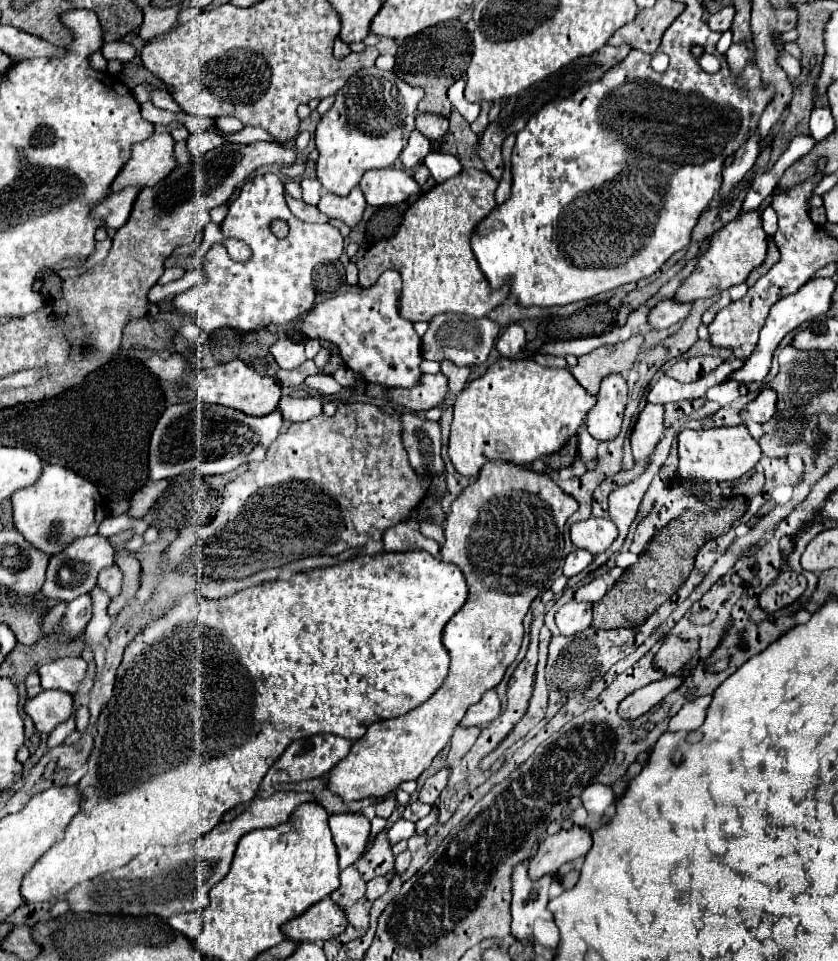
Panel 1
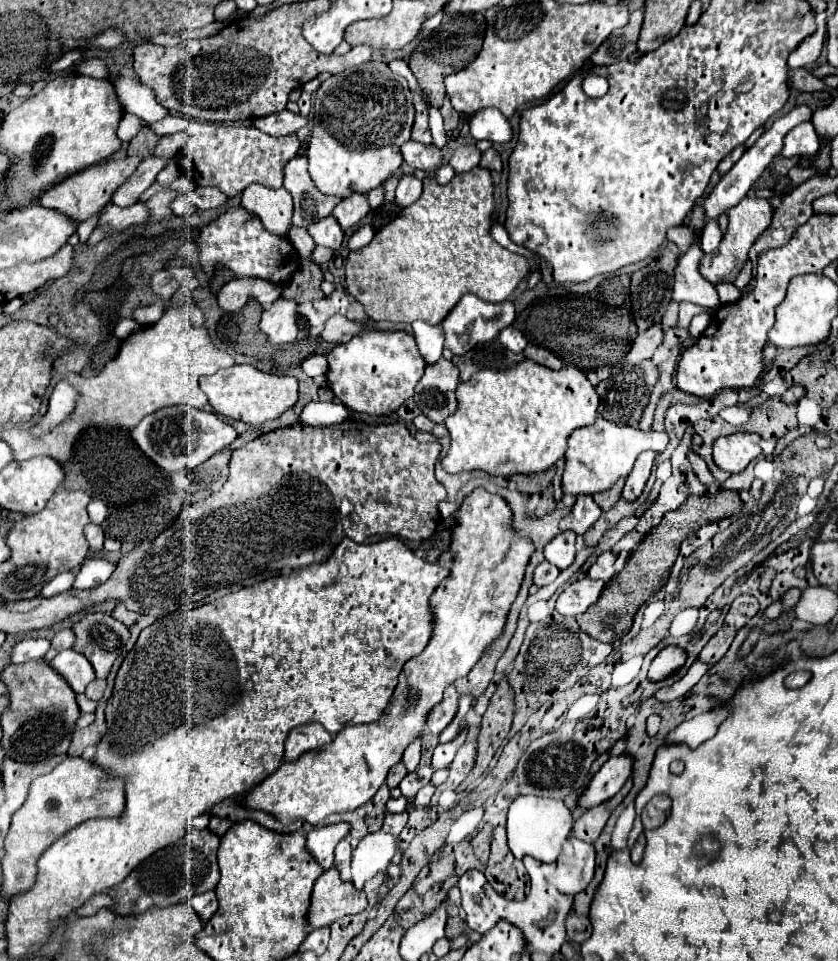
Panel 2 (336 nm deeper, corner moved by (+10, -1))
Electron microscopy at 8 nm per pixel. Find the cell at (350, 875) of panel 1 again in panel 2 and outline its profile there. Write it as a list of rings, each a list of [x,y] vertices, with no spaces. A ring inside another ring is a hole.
[[[343,840],[335,848],[335,868],[339,870],[343,882],[351,882],[351,868],[349,868],[349,864],[351,864],[351,846],[349,846],[349,840]]]

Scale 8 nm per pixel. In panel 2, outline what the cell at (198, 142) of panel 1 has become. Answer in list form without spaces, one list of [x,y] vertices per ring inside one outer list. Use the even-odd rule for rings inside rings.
[[[147,158],[139,164],[135,174],[113,194],[113,204],[117,206],[131,206],[137,202],[137,198],[155,182],[157,174],[171,162],[171,158]]]

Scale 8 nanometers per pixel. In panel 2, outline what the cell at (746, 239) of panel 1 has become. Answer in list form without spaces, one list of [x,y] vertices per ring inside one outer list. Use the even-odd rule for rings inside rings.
[[[745,196],[735,208],[729,210],[729,226],[727,226],[727,232],[725,232],[717,252],[705,254],[701,258],[701,268],[699,268],[701,276],[705,280],[709,280],[711,284],[717,284],[717,282],[733,283],[741,268],[743,268],[745,260],[747,260],[749,248],[759,238],[759,234],[769,228],[771,216],[773,216],[773,208],[771,208],[767,198],[749,198],[749,196]]]

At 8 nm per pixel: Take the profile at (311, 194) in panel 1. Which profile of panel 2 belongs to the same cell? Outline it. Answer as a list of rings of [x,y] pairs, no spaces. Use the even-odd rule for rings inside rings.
[[[251,184],[243,190],[241,204],[257,214],[269,232],[287,236],[293,216],[293,200],[285,188],[271,190],[261,184]]]

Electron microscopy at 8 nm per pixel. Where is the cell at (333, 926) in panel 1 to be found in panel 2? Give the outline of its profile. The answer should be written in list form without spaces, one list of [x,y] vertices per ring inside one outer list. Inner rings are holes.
[[[329,868],[315,882],[311,906],[307,912],[307,924],[311,928],[325,928],[343,916],[363,912],[365,908],[365,892],[357,890],[351,882],[343,882],[339,872]]]

